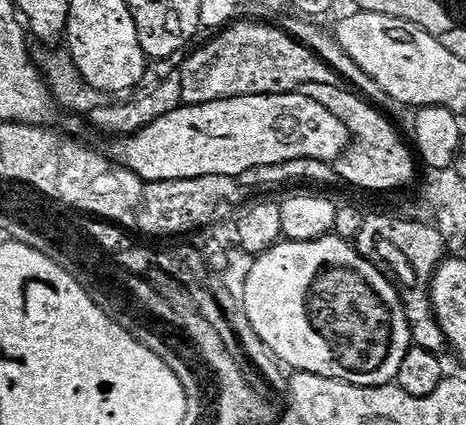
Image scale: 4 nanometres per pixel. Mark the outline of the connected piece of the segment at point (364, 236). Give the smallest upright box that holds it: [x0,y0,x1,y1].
[354,213,446,353]

